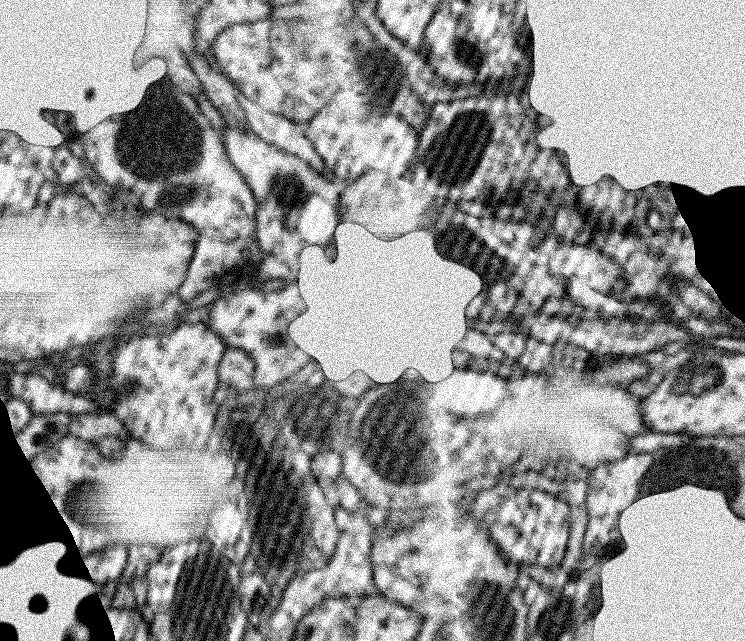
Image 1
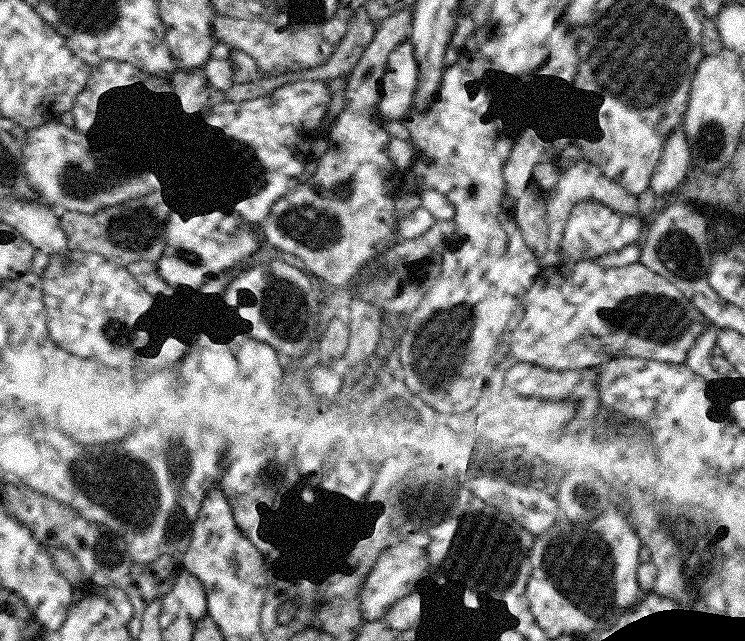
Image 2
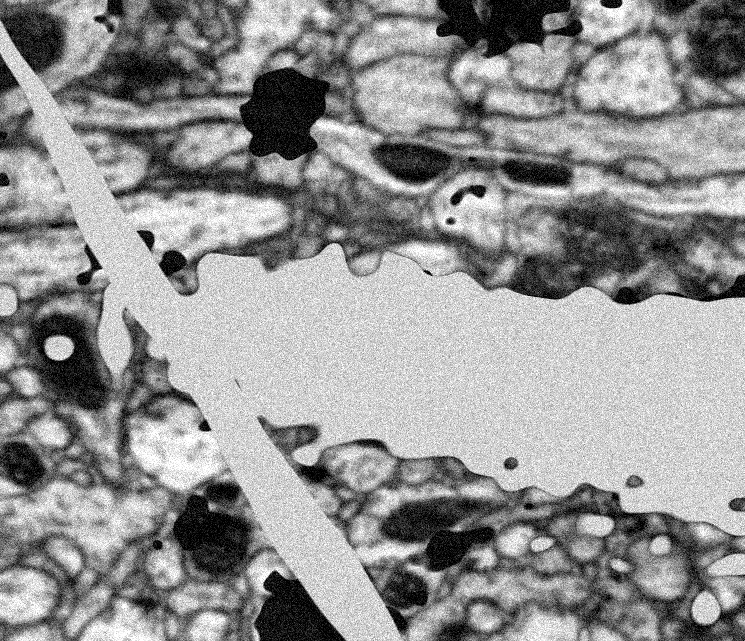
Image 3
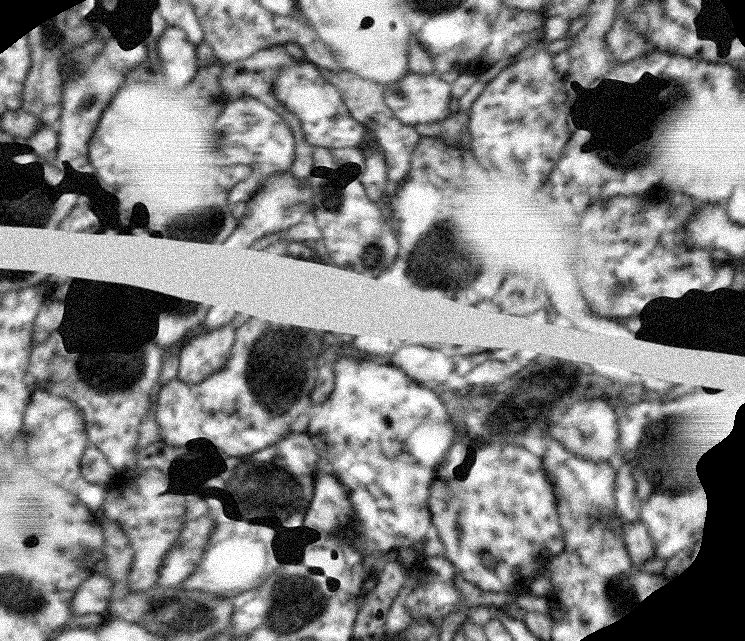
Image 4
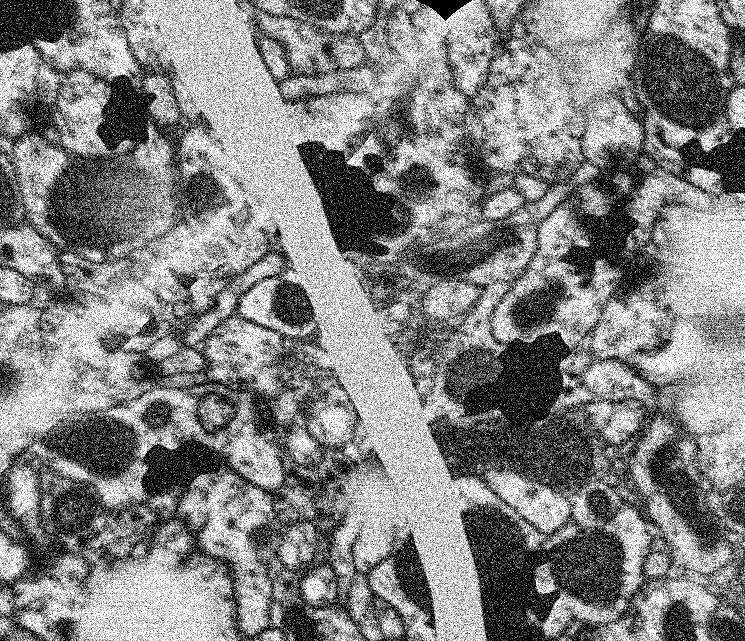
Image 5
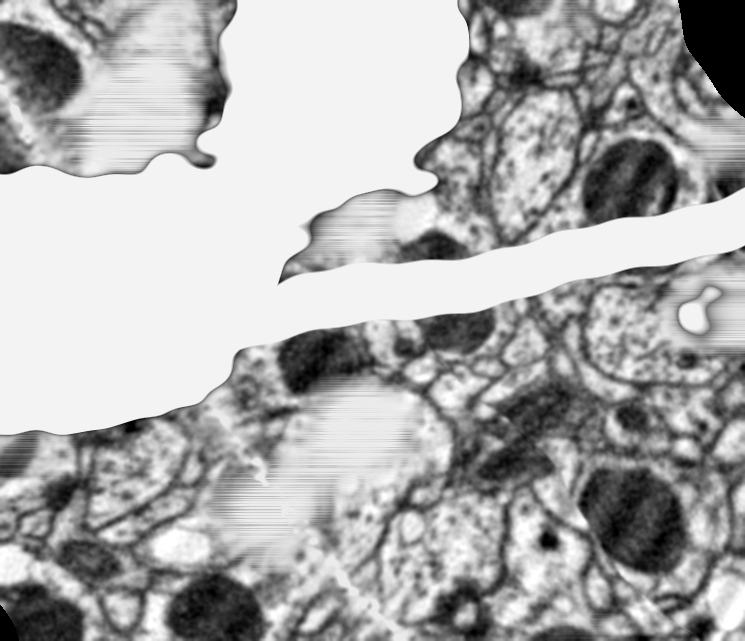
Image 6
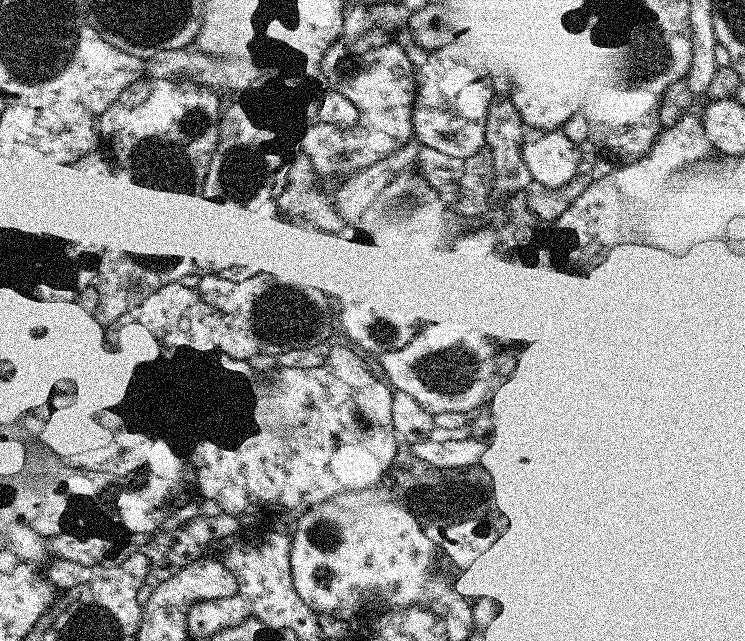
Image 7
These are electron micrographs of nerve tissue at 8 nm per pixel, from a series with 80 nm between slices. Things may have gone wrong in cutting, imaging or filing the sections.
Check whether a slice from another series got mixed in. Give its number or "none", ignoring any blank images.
3

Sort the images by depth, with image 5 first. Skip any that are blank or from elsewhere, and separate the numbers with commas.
5, 2, 1, 6, 4, 7

